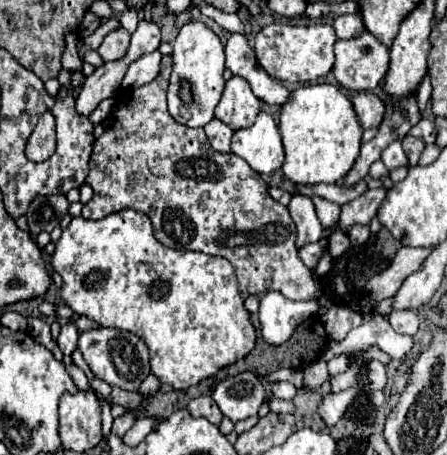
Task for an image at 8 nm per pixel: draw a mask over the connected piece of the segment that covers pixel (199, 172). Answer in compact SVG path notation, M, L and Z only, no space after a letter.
M163 56L161 72L151 84L119 92L111 126L95 140L89 160L87 184L93 188L93 198L87 204L89 220L101 220L113 212L133 208L149 216L155 238L163 246L227 258L237 272L239 290L243 294L277 290L289 300L319 298L321 284L313 280L311 270L301 262L295 250L295 222L291 220L289 210L269 196L263 178L255 174L243 158L237 154L215 154L203 128L191 130L171 118L167 112L169 74L171 56Z

